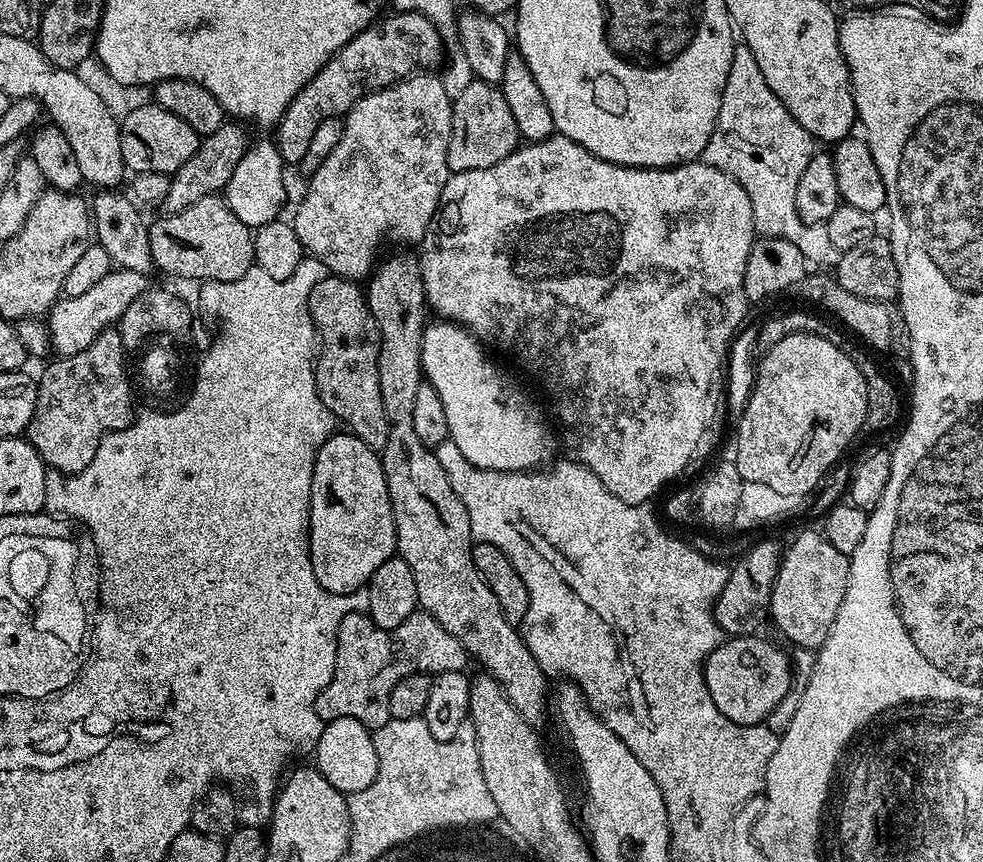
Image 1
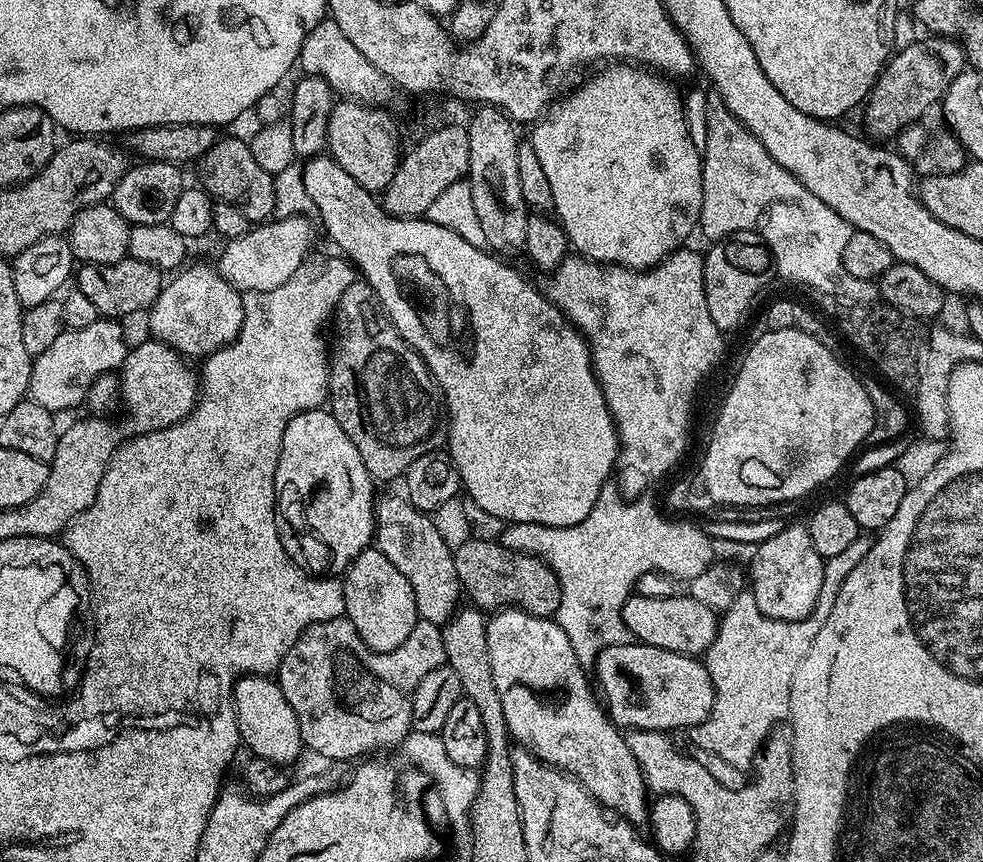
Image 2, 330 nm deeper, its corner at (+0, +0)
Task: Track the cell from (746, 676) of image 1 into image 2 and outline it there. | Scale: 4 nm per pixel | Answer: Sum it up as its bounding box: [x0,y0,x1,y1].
[594,642,716,734]

